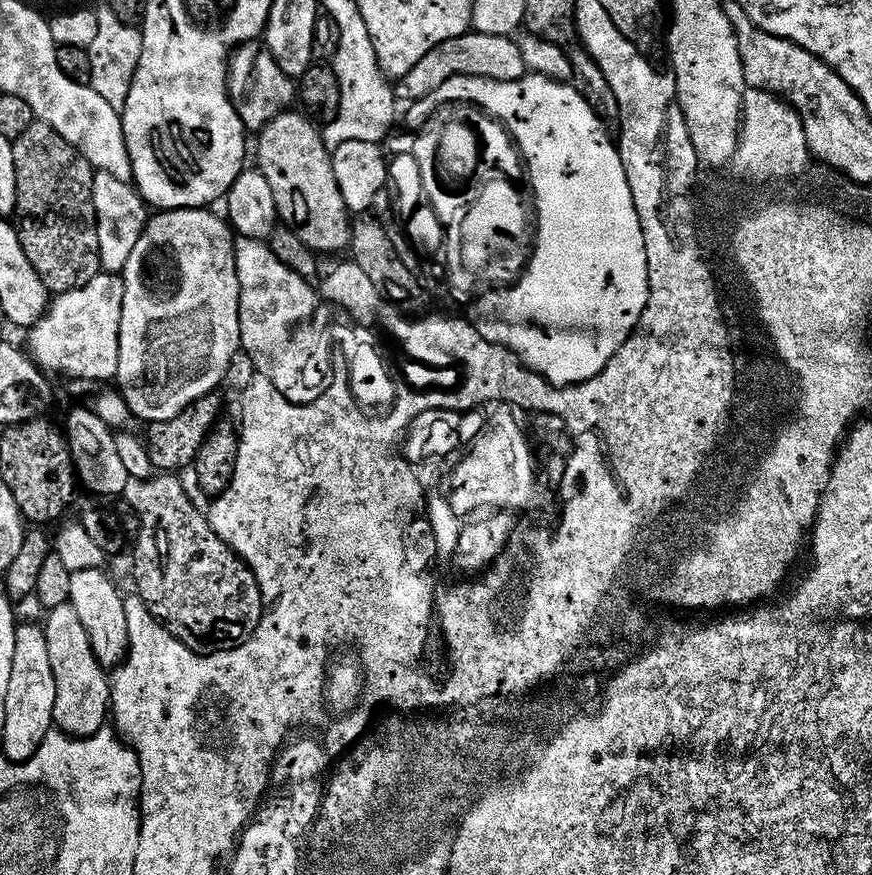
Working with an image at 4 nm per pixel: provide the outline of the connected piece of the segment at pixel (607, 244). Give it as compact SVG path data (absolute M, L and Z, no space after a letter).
M527 74L518 81L454 76L433 92L430 100L436 104L474 103L485 108L482 110L501 124L512 125L516 136L520 136L520 144L524 144L524 153L527 153L528 160L531 161L533 177L536 177L536 172L552 172L552 168L568 168L568 172L576 172L576 180L580 180L580 188L576 188L576 192L580 192L580 200L588 200L588 212L596 212L596 248L604 248L608 280L616 280L616 288L604 288L604 292L596 292L596 300L576 300L576 316L604 316L604 320L544 320L543 326L520 324L520 328L504 328L499 319L490 318L477 319L475 325L482 338L513 352L528 371L538 373L553 387L571 388L574 384L585 384L617 357L620 347L640 323L648 304L647 254L642 222L639 221L630 184L624 184L627 170L621 166L620 160L616 160L616 152L612 152L614 140L613 137L608 137L609 129L571 83L548 79L544 75Z

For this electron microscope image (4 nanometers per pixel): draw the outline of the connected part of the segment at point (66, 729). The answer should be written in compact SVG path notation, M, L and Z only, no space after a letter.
M70 603L49 611L46 617L48 624L43 625L43 630L57 686L52 723L68 736L77 738L93 736L110 720L112 686L109 673L95 656L90 638Z

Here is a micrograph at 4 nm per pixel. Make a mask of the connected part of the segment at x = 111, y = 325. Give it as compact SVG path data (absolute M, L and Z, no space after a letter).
M101 274L85 288L59 293L27 333L31 359L41 369L65 372L68 378L115 381L120 361L123 305L124 284L116 284L116 274Z

